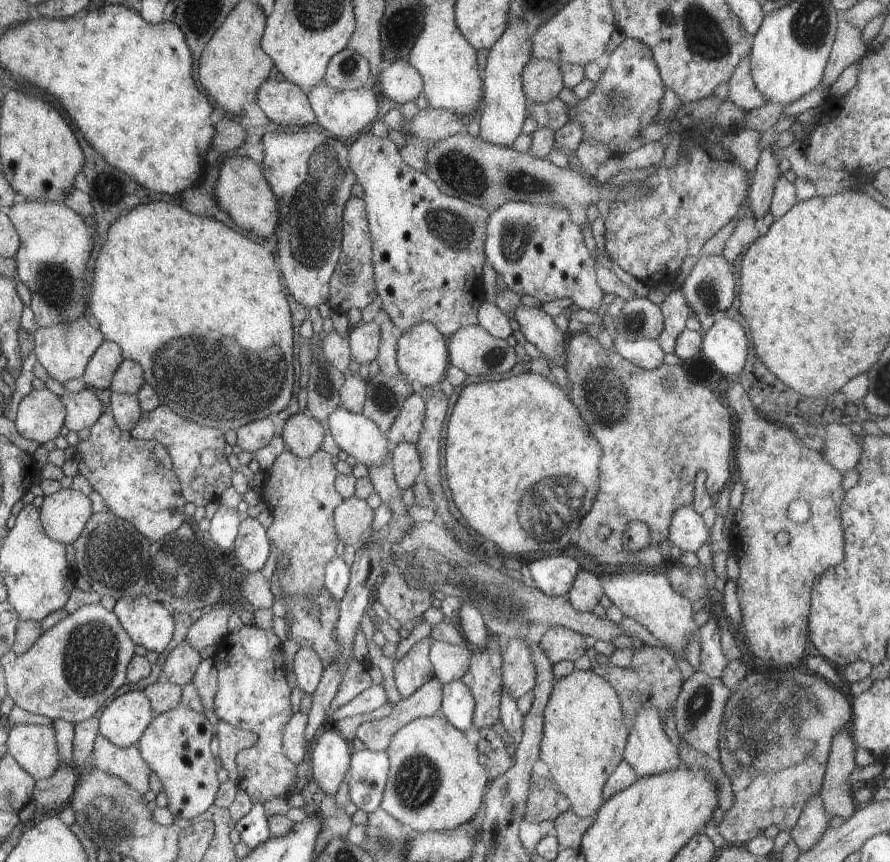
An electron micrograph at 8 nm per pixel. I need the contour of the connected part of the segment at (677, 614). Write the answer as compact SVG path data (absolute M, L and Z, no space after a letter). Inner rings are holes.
M632 571L632 574L612 574L598 578L602 581L606 596L620 609L623 616L646 626L650 634L660 640L675 659L684 658L689 642L699 633L700 627L694 621L693 602L680 595L664 573L637 574Z

